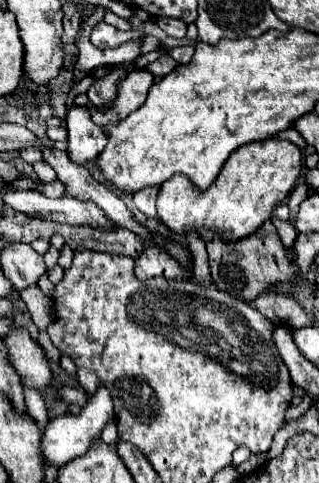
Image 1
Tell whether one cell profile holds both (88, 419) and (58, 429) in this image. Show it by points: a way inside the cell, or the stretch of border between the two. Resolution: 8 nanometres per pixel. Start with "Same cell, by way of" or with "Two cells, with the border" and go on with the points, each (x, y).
Same cell, by way of (73, 427)

